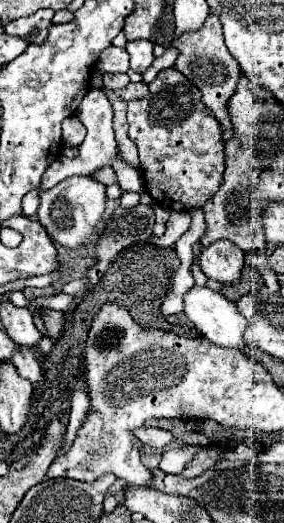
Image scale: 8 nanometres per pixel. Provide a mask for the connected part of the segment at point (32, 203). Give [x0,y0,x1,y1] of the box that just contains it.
[22,88,117,218]

